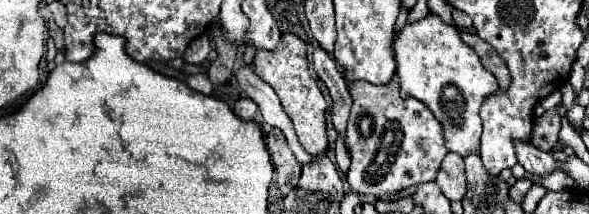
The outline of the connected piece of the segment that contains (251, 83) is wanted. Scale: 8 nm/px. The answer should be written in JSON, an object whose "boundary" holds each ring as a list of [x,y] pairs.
{"boundary":[[[254,62],[250,64],[242,64],[236,72],[236,80],[240,84],[240,88],[248,94],[248,98],[252,98],[260,112],[262,112],[262,118],[270,124],[270,126],[276,126],[284,132],[294,156],[298,158],[300,164],[308,164],[312,162],[312,156],[306,152],[306,148],[302,148],[302,144],[298,144],[298,138],[296,138],[296,132],[294,132],[294,126],[292,126],[292,120],[282,112],[282,106],[280,106],[280,100],[276,96],[276,92],[270,88],[270,84],[266,84],[256,72],[254,72]]]}

